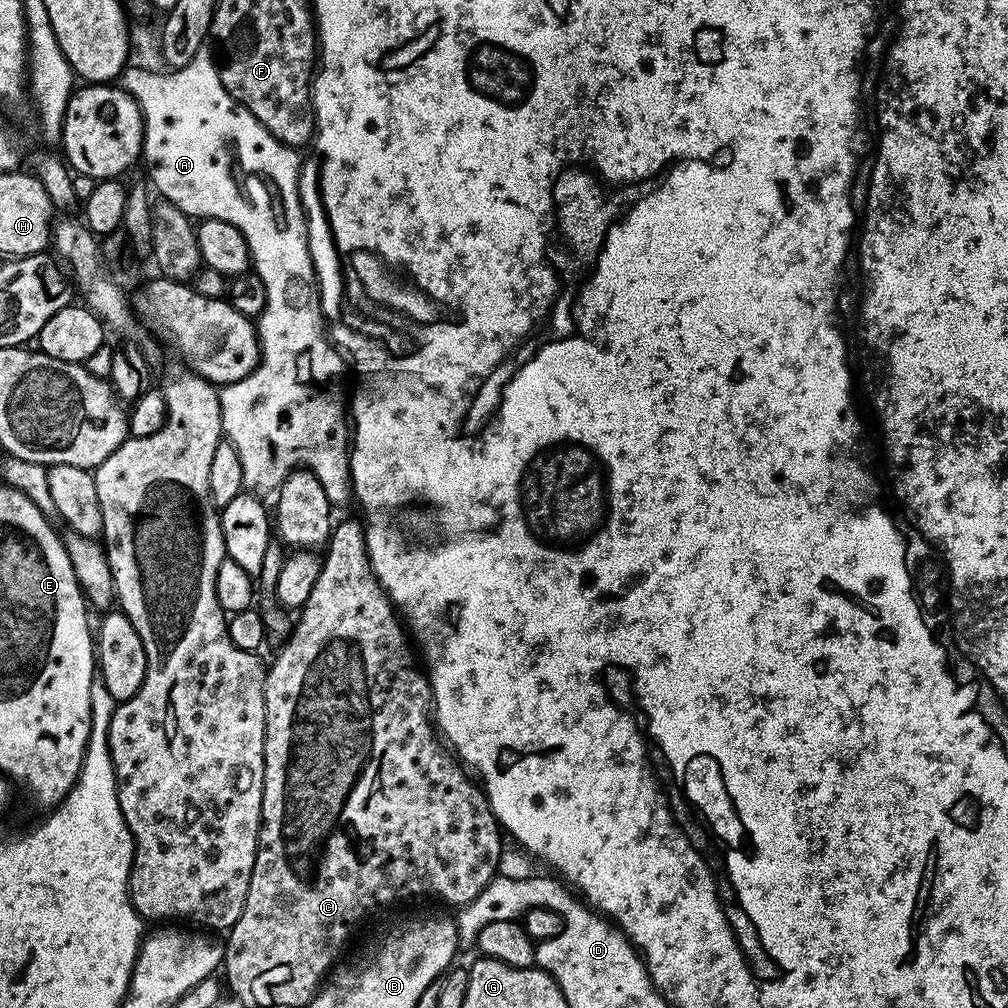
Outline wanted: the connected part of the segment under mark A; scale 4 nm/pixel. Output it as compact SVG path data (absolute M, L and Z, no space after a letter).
M201 50L198 55L184 68L175 70L163 70L164 72L151 72L148 68L125 67L118 77L119 87L135 96L140 104L140 112L144 115L144 150L142 153L142 164L148 167L146 173L151 187L160 191L159 195L169 200L191 218L218 218L234 225L246 238L246 246L252 255L251 267L260 276L261 284L265 288L265 304L258 319L255 321L256 335L260 337L260 363L246 378L242 378L233 384L225 384L219 389L220 393L220 426L223 435L238 450L238 458L244 468L245 481L260 480L263 476L276 476L280 478L285 475L286 470L295 469L297 466L308 469L322 482L322 490L326 490L326 498L334 506L340 506L350 500L350 473L348 470L348 458L350 455L350 424L346 419L346 392L340 385L340 362L344 360L339 348L332 343L326 335L326 321L320 315L320 289L316 287L316 271L312 265L312 259L308 253L308 221L304 219L304 207L300 204L300 165L302 156L297 149L291 148L289 144L283 144L246 106L239 104L236 99L222 86L220 69L213 53Z

